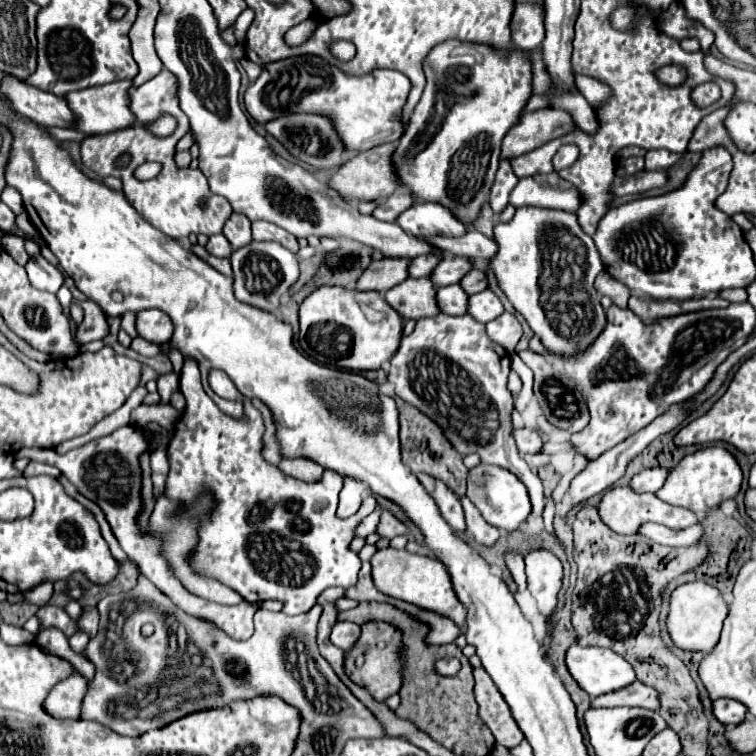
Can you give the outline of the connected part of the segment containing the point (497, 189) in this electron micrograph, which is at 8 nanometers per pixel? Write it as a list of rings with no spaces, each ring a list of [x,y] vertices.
[[[501,159],[501,165],[497,169],[497,177],[495,177],[495,185],[491,189],[491,197],[489,203],[493,207],[495,213],[501,213],[505,209],[505,205],[509,203],[509,195],[513,191],[513,187],[517,185],[517,177],[511,169],[511,161],[509,159]]]

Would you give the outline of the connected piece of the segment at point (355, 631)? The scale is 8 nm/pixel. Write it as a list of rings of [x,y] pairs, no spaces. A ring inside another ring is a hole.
[[[339,621],[331,631],[331,643],[343,651],[349,651],[359,635],[361,635],[359,625],[349,623],[349,621]]]

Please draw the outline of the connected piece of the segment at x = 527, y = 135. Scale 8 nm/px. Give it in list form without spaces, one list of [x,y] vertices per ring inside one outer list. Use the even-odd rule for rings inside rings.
[[[541,109],[535,113],[523,113],[517,127],[513,127],[503,141],[501,157],[517,157],[529,153],[565,133],[575,129],[573,117],[563,109]]]

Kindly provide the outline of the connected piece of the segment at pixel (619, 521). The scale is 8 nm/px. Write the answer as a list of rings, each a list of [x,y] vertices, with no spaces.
[[[629,485],[625,487],[611,487],[605,491],[601,503],[599,503],[599,513],[601,519],[617,533],[621,535],[635,535],[637,529],[645,523],[661,523],[667,525],[671,529],[685,529],[697,523],[697,515],[689,513],[687,509],[681,507],[673,507],[667,505],[665,501],[659,501],[659,497],[655,493],[635,493],[633,489],[629,489]]]

